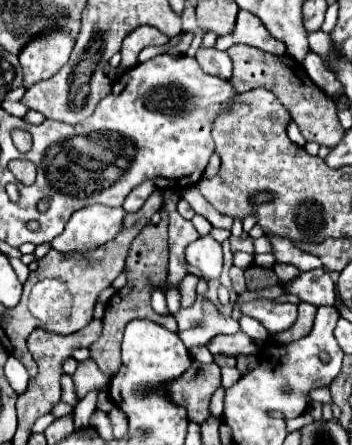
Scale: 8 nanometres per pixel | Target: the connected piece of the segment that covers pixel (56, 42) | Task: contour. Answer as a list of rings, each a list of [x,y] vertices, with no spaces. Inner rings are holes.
[[[52,31],[32,39],[18,54],[24,74],[23,85],[30,88],[40,79],[56,75],[68,63],[72,47],[74,43],[66,31]]]

